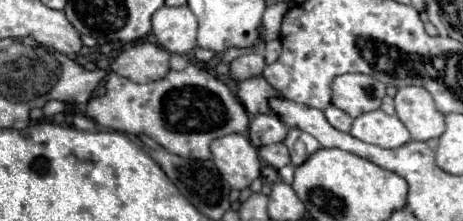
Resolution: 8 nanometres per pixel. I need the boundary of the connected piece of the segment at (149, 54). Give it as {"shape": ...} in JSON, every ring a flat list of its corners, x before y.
{"shape":[[142,42,126,48,114,62,112,70,134,82,154,82,168,74,170,54,152,42]]}

